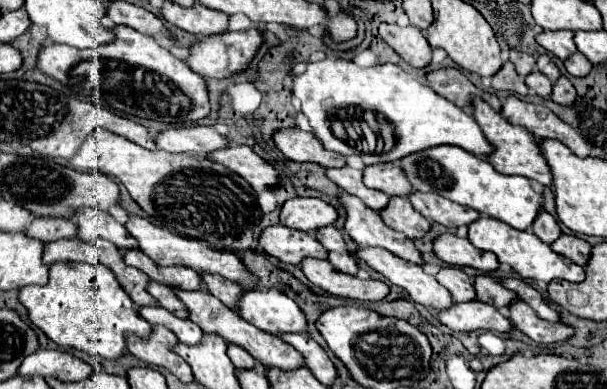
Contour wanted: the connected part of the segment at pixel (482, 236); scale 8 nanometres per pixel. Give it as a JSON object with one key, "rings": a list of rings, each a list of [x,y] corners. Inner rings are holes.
{"rings":[[[477,218],[475,222],[469,224],[469,242],[479,248],[479,250],[489,250],[493,252],[499,262],[509,264],[521,278],[531,278],[531,280],[543,280],[543,282],[551,282],[553,278],[561,278],[561,280],[569,280],[569,282],[581,282],[585,280],[585,272],[581,266],[577,266],[575,262],[571,262],[569,258],[553,252],[549,248],[549,244],[541,242],[531,230],[513,230],[509,224],[501,222],[501,220],[493,220],[493,218]]]}

